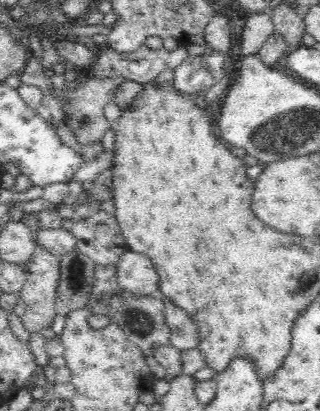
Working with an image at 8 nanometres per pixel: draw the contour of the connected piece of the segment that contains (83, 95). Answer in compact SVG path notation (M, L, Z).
M94 77L79 84L74 90L53 87L53 90L62 90L62 95L70 99L66 112L70 117L70 128L80 143L93 143L103 139L105 131L111 128L103 109L107 103L115 100L115 93L129 80L126 77Z

